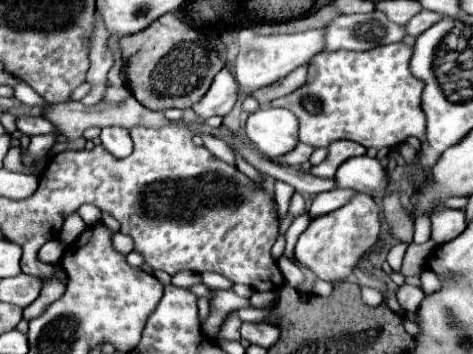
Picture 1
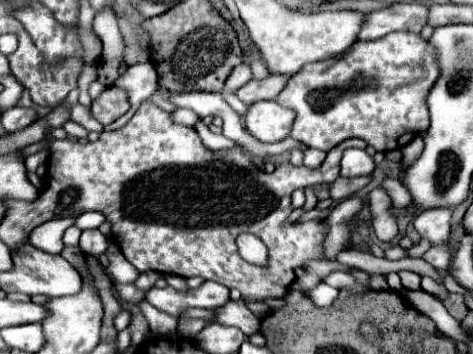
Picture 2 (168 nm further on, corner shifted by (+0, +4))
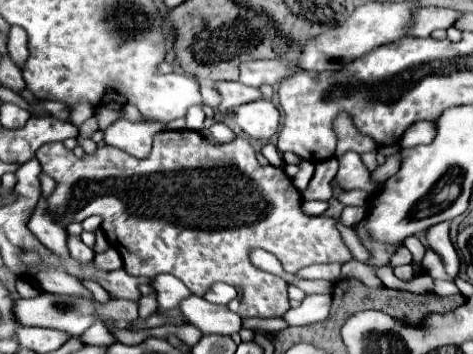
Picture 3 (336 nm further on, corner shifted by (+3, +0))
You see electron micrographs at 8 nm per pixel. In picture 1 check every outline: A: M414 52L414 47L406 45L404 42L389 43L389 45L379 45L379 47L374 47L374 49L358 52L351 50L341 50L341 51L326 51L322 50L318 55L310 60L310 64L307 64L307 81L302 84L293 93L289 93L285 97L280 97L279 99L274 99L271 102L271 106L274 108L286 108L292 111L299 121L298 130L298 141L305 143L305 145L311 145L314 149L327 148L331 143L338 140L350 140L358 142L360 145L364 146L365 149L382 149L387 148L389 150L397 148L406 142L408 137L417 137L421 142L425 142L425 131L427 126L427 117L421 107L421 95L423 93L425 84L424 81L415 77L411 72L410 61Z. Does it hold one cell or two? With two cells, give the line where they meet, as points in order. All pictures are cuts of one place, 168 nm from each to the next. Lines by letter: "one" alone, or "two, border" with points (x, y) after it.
A: one

